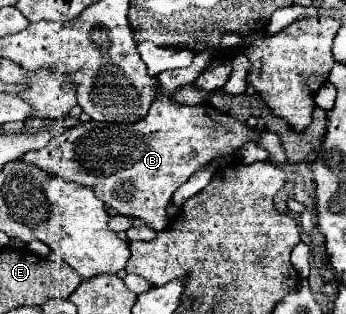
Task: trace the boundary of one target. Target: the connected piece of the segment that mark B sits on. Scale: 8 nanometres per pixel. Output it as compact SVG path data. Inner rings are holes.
M208 52L195 55L192 64L189 67L174 69L174 71L162 71L156 79L158 79L158 93L156 99L152 101L152 107L148 111L148 115L132 125L124 125L124 123L96 123L96 121L88 121L88 123L80 123L72 129L68 129L66 133L62 133L60 137L54 137L46 147L36 149L36 151L28 151L26 155L20 157L20 161L36 165L38 169L42 169L44 173L50 175L58 175L66 181L74 181L78 185L90 187L94 191L94 195L104 201L106 207L114 209L120 215L126 217L138 217L142 219L148 227L162 231L168 225L168 217L166 217L166 205L172 199L172 193L188 181L188 177L192 173L196 173L198 169L206 167L210 161L214 161L216 157L226 157L232 155L234 151L238 151L242 145L246 145L248 141L258 143L260 147L264 147L270 155L270 163L276 167L284 167L286 165L286 157L284 157L284 147L282 141L276 137L276 133L268 131L268 129L258 129L258 127L250 127L248 123L236 121L236 117L222 113L220 109L214 109L210 103L206 105L180 105L174 101L174 95L178 93L180 87L192 83L201 73L203 73L211 63Z

